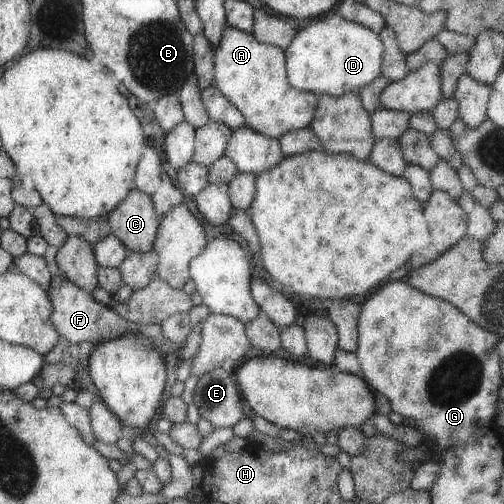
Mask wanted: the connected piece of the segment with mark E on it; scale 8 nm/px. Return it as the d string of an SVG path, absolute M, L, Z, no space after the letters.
M218 367L213 371L204 373L198 382L196 382L194 397L191 402L197 405L200 418L208 420L214 430L216 428L233 428L239 420L246 416L244 402L242 402L241 392L237 386L235 376L232 370L226 368Z

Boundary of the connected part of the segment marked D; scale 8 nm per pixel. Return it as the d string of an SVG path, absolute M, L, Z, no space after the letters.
M338 14L312 19L307 27L285 48L289 83L302 91L344 95L357 91L381 74L384 62L384 45L381 37L366 25L346 20Z

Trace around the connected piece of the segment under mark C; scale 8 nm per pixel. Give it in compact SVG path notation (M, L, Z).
M130 191L106 216L111 234L129 250L145 253L153 248L162 217L150 194Z

